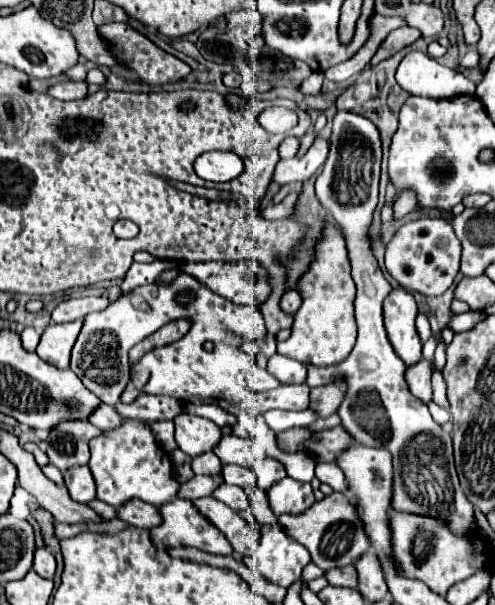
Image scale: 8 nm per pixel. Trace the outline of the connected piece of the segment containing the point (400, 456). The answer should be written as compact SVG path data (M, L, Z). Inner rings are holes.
M337 110L337 114L333 116L329 156L323 164L321 174L317 176L315 192L317 192L321 206L325 210L329 210L329 214L335 218L335 222L341 226L341 232L345 234L345 242L347 242L347 250L349 250L349 262L351 262L351 276L353 276L355 286L357 286L355 318L357 318L357 326L359 326L359 336L357 336L355 348L351 350L351 354L341 364L333 364L329 368L317 368L317 366L307 364L307 384L313 388L313 386L329 384L335 378L347 380L349 390L347 390L347 396L345 396L343 404L339 406L337 414L341 416L343 428L349 434L353 434L359 444L373 446L373 448L387 448L391 452L391 456L393 456L391 506L393 508L399 508L401 512L417 512L423 516L441 516L441 518L449 520L449 526L453 528L453 532L467 532L469 524L473 522L473 506L469 504L469 500L465 498L465 494L459 488L459 478L457 478L455 464L453 464L451 434L447 434L431 418L427 406L409 392L405 378L403 378L403 372L407 366L395 354L391 342L387 340L387 332L383 326L381 304L383 304L385 296L389 294L391 284L385 280L385 276L379 268L379 262L373 254L371 236L369 236L373 212L377 208L379 170L381 170L381 138L379 138L377 126L371 120L367 120L365 116L359 116L359 114L349 112L349 110Z

